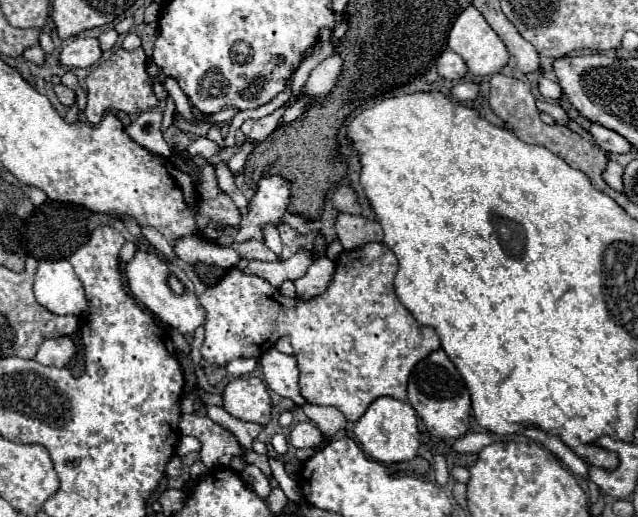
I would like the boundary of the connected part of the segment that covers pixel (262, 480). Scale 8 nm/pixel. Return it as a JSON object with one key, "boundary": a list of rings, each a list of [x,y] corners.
{"boundary":[[[248,465],[244,471],[242,471],[242,479],[252,487],[252,491],[260,497],[260,499],[266,499],[270,495],[270,481],[268,477],[254,465]]]}

